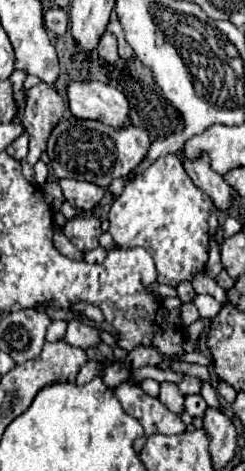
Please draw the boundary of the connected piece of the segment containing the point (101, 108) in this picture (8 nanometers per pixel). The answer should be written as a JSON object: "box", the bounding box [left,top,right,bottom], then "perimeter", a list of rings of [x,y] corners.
{"box":[67,81,129,129],"perimeter":[[[73,81],[67,87],[69,109],[77,119],[93,119],[113,129],[123,129],[129,117],[127,97],[101,81]]]}

